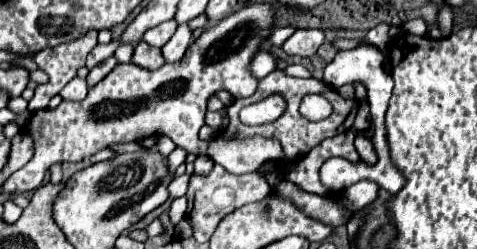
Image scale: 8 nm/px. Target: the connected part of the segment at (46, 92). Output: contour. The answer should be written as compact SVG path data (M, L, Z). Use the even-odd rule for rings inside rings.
M92 30L74 42L60 44L56 48L46 48L32 56L32 60L40 66L40 70L44 70L50 76L50 82L40 84L36 88L34 98L30 100L32 112L44 110L48 106L50 98L56 96L64 88L64 84L68 84L76 76L76 70L84 66L86 56L96 46L96 36L98 36L98 32Z

